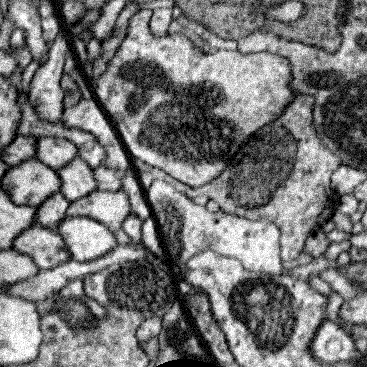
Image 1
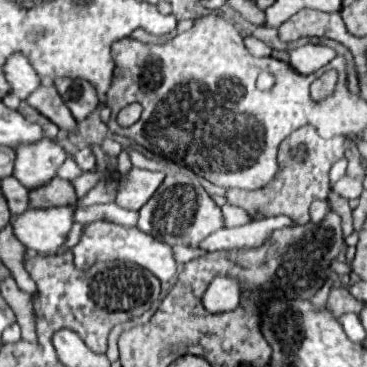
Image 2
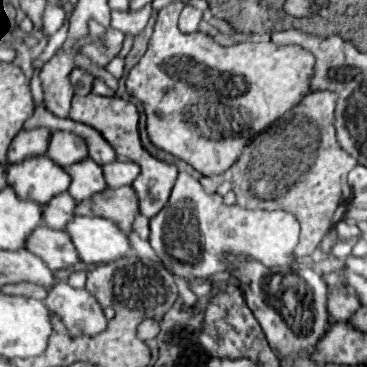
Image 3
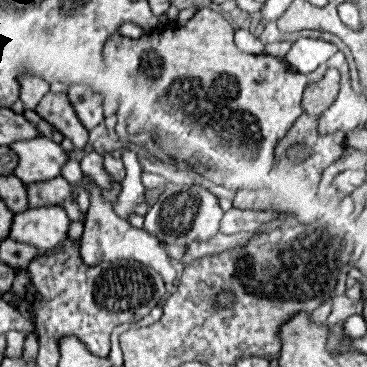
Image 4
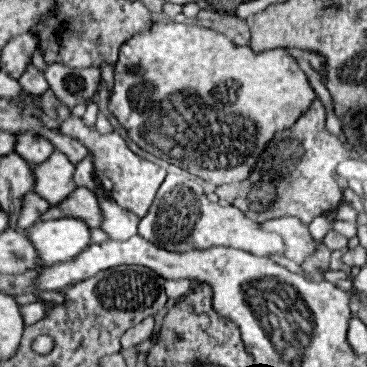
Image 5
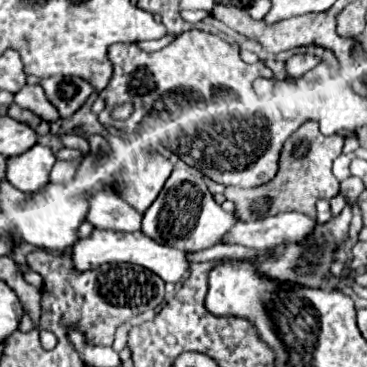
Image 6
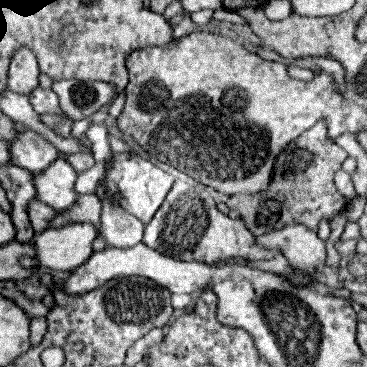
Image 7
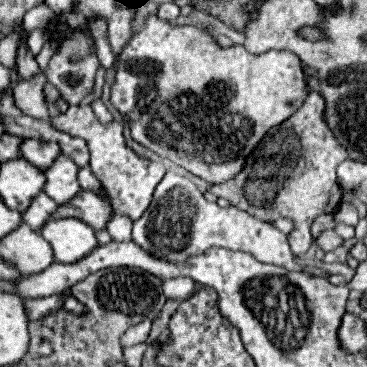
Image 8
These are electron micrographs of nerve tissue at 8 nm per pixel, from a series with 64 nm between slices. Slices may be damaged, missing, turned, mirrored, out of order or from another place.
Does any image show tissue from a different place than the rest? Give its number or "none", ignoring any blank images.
none

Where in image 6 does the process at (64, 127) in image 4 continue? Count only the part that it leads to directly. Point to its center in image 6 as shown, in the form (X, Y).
(31, 97)

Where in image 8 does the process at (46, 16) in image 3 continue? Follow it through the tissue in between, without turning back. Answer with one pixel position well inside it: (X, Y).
(37, 37)

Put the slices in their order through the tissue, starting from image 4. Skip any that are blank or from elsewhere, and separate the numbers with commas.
4, 2, 6, 7, 5, 8, 1, 3

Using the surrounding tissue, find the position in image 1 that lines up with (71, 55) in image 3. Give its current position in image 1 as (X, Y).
(62, 59)

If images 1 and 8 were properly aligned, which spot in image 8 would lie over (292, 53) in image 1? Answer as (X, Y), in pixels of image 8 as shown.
(298, 50)

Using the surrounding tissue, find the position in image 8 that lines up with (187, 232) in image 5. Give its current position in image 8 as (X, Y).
(183, 234)

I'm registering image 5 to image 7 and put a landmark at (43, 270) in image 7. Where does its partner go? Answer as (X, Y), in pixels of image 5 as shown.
(29, 261)

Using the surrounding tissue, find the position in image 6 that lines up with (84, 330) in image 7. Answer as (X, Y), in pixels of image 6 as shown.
(79, 312)

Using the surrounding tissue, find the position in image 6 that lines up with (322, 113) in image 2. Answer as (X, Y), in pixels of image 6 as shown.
(324, 110)

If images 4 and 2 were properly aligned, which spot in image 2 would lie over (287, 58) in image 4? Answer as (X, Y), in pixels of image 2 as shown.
(292, 61)

